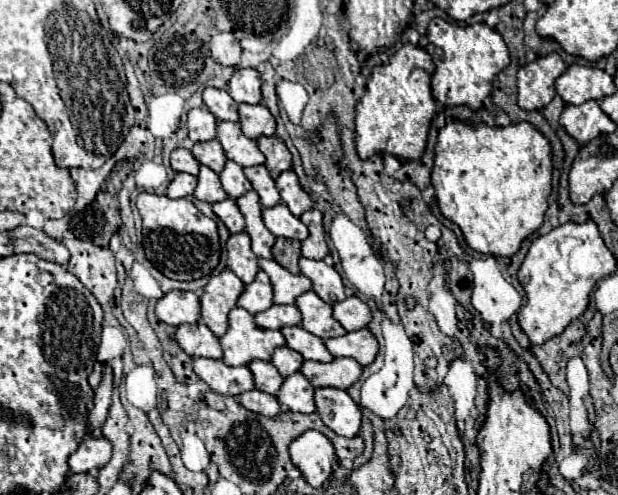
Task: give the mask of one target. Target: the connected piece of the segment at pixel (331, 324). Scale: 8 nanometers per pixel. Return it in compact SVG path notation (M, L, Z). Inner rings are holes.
M306 291L296 299L296 307L302 313L302 327L320 339L330 339L346 333L342 325L332 317L332 307L324 303L314 291Z

